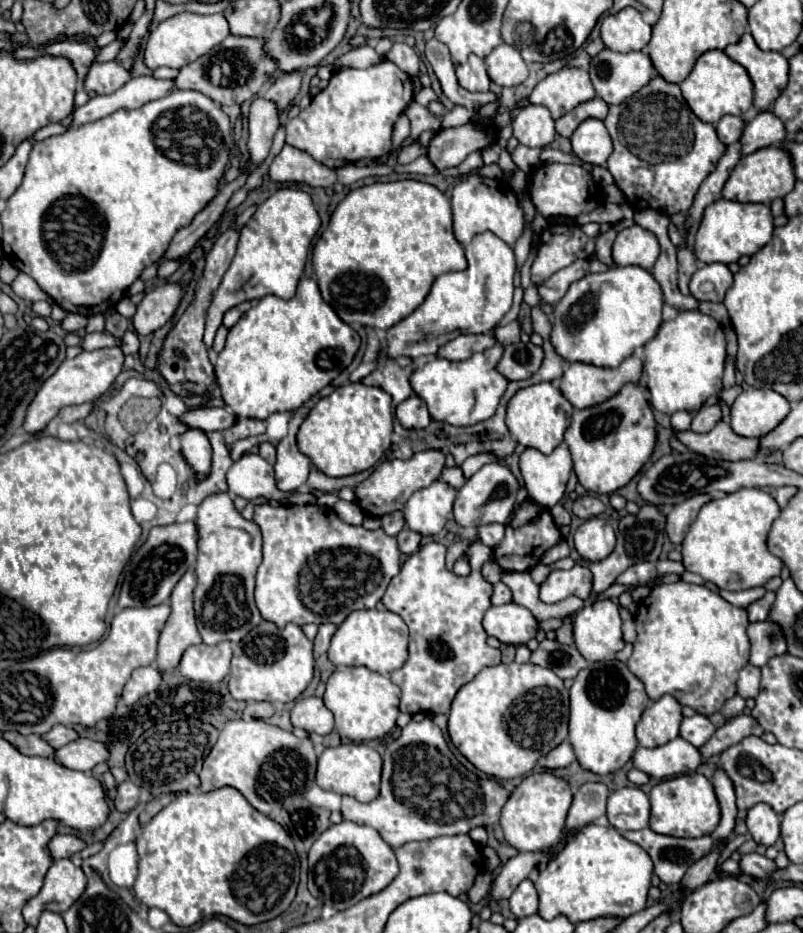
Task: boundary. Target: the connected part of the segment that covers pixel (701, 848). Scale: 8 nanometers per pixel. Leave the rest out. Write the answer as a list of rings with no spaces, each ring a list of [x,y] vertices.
[[[642,828],[638,832],[628,830],[622,832],[622,836],[630,842],[636,842],[648,852],[648,856],[654,862],[654,872],[666,884],[680,884],[682,876],[692,866],[692,862],[708,854],[708,850],[714,846],[710,836],[688,840],[656,834],[650,828]]]

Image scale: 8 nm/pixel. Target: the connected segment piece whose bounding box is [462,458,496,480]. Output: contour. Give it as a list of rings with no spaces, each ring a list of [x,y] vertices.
[[[468,458],[464,464],[462,464],[462,474],[464,478],[468,480],[476,470],[480,470],[484,464],[488,462],[496,462],[496,458]]]

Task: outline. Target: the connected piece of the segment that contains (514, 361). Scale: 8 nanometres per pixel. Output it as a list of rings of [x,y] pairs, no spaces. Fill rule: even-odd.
[[[532,342],[524,344],[510,344],[504,350],[502,360],[498,362],[500,374],[504,374],[508,380],[526,380],[530,378],[542,364],[544,350]]]

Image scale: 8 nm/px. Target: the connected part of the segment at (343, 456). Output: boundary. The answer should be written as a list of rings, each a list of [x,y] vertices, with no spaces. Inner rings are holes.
[[[350,382],[322,398],[304,418],[298,430],[298,448],[328,476],[350,476],[372,468],[390,448],[392,398],[382,388]]]

